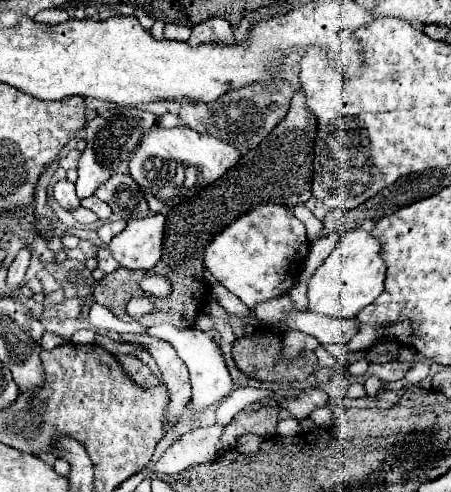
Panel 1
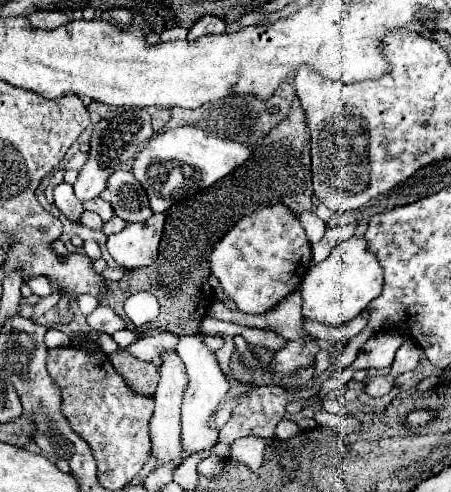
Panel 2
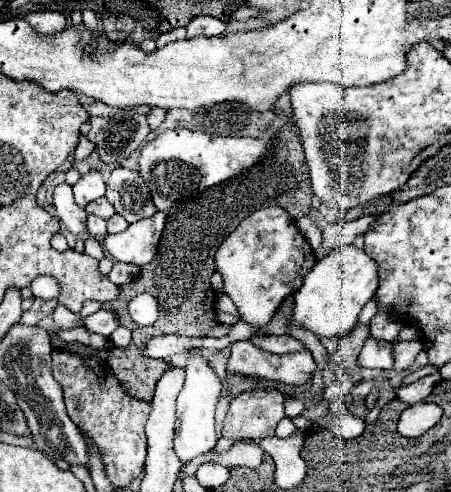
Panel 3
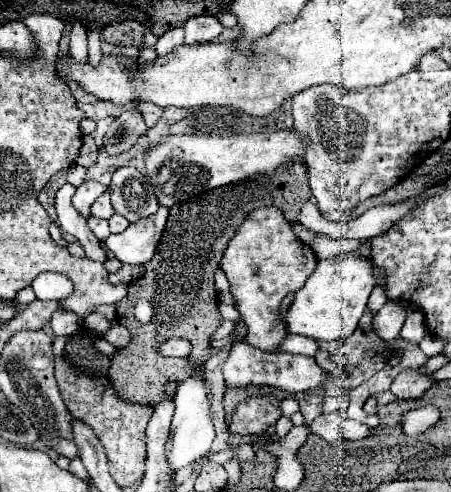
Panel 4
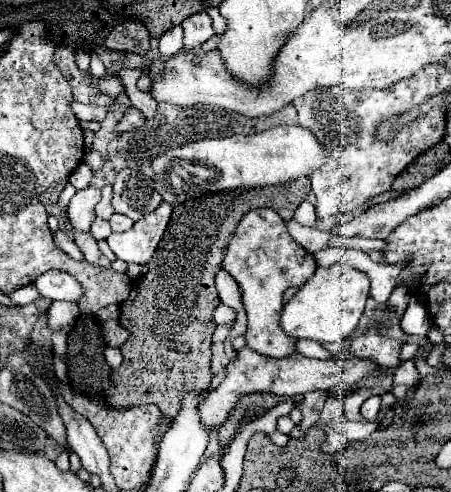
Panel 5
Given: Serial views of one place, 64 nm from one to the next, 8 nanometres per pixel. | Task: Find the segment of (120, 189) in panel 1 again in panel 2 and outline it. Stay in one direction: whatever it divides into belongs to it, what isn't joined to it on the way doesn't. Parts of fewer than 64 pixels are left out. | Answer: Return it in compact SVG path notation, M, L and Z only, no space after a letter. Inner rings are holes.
M114 172L100 198L118 210L118 216L126 222L144 222L152 216L148 196L132 172Z

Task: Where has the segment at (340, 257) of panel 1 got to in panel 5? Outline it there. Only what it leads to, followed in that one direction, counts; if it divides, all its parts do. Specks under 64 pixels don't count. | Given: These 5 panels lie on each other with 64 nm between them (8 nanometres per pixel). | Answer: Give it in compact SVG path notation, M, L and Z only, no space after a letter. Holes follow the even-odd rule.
M338 262L328 268L320 266L310 276L310 280L294 294L294 298L284 306L280 316L282 328L292 338L308 338L316 342L346 340L358 326L368 294L370 294L370 278L362 270L346 262Z

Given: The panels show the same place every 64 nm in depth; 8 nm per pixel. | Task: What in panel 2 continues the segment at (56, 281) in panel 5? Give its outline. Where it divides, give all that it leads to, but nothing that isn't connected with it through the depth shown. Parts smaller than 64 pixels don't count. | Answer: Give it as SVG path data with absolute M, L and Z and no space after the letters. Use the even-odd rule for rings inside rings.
M34 276L34 278L30 278L30 280L28 280L28 286L30 286L32 294L36 294L36 296L40 296L40 298L50 294L50 282L48 282L48 278L44 278L44 276Z

